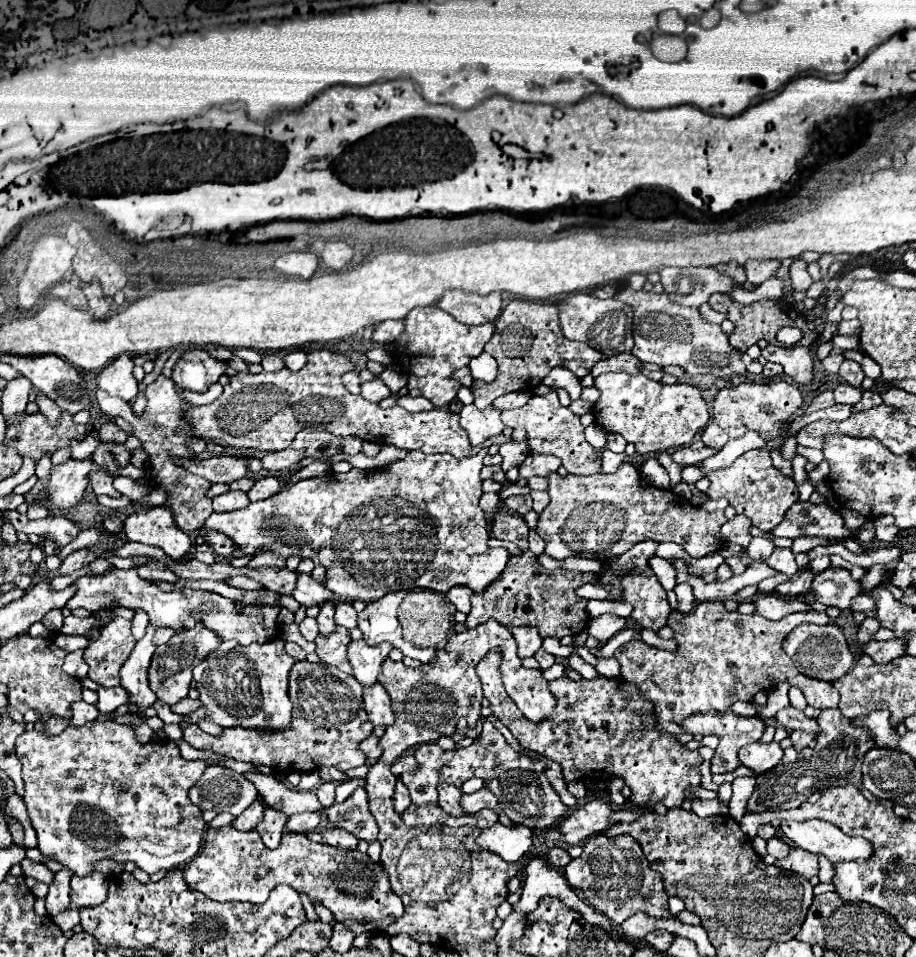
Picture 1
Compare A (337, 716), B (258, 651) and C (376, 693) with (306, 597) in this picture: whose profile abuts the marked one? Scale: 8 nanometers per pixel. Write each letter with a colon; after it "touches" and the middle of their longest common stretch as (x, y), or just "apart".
A: apart
B: apart
C: apart

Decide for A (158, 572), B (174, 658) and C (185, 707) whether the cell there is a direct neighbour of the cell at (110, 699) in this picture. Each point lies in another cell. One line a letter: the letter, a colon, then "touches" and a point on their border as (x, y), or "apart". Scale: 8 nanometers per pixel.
A: apart
B: apart
C: apart

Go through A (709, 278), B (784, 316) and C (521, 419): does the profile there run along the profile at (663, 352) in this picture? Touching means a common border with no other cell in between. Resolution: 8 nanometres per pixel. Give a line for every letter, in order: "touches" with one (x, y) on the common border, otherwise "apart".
A: touches (678, 303)
B: touches (732, 345)
C: apart

